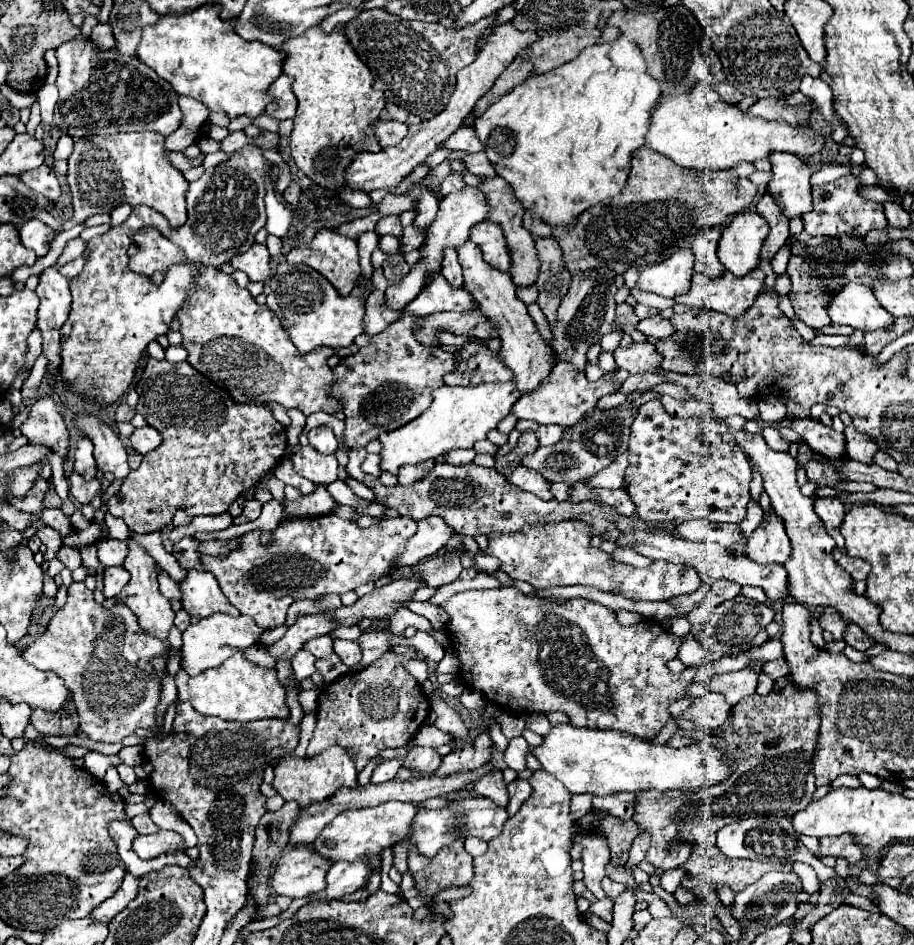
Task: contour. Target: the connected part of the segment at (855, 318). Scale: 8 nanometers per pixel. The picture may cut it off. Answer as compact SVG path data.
M848 284L842 292L834 294L828 306L832 322L852 326L856 330L888 330L894 324L892 314L888 314L878 302L874 292L862 284Z

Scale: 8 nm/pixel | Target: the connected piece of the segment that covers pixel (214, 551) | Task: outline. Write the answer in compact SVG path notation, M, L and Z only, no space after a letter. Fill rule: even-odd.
M230 538L230 540L206 540L198 546L200 554L210 554L210 556L218 556L218 558L226 558L232 550L236 550L236 546L240 546L238 538Z

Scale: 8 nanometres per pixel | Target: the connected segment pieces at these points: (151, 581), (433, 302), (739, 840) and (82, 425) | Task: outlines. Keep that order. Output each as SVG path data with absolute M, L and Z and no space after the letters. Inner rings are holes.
M134 538L126 540L128 544L128 556L126 556L126 564L124 568L130 572L130 582L128 586L120 592L120 600L126 602L126 606L136 614L140 628L152 636L158 638L162 642L168 644L168 632L174 626L174 610L172 610L172 602L168 598L164 598L158 590L158 574L156 574L156 562L152 562L152 558L148 558L148 554L144 552L144 548L140 544L136 544Z
M438 274L424 290L416 296L412 304L404 308L404 314L414 316L428 316L434 312L468 312L476 310L476 300L464 292L464 290L452 290L448 282L444 282L444 276Z
M750 816L740 822L728 824L718 832L718 848L728 858L746 858L746 860L758 860L758 862L806 862L810 864L820 882L834 878L834 868L824 866L798 838L796 830L792 828L790 818L786 816Z
M78 414L74 422L78 430L82 430L94 442L94 458L98 470L110 472L114 478L124 480L130 472L130 466L126 462L128 454L122 440L112 432L112 428L102 426L100 418L92 414Z

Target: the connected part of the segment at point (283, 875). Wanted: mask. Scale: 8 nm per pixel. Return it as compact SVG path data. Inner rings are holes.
M306 844L288 848L272 876L272 888L278 896L304 898L326 888L326 874L332 866L330 858L324 858Z

